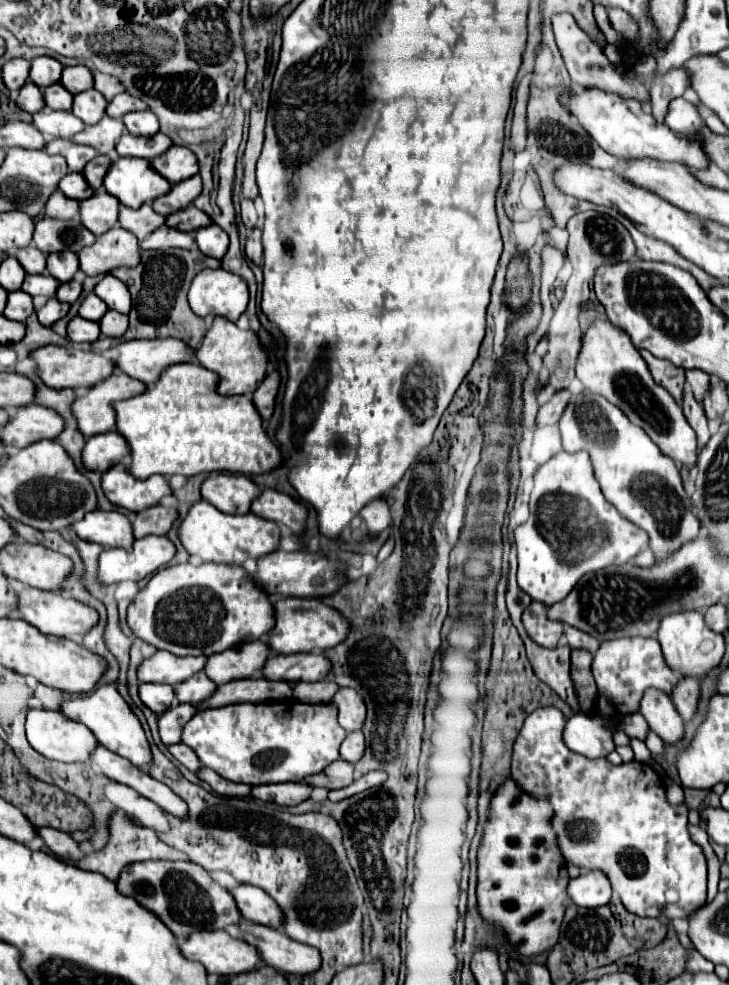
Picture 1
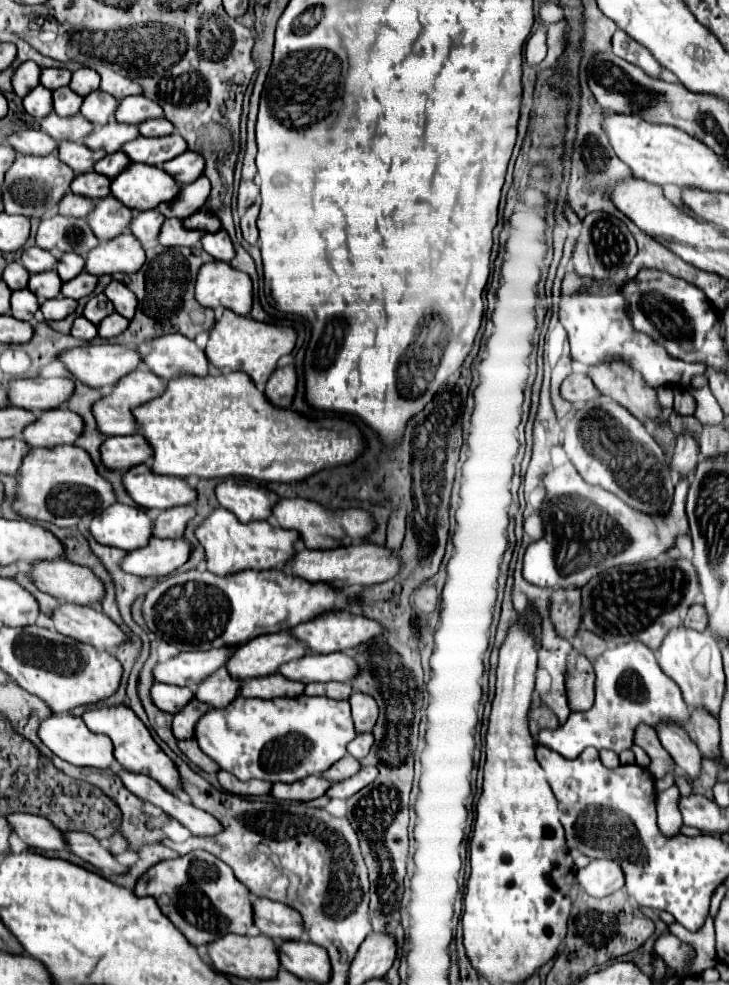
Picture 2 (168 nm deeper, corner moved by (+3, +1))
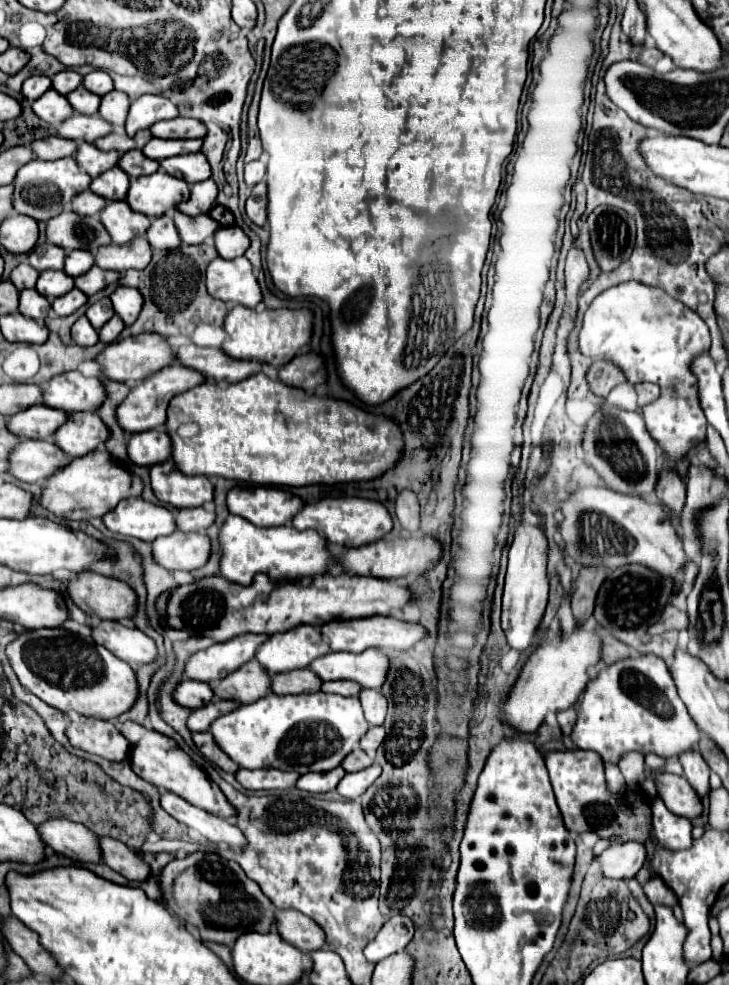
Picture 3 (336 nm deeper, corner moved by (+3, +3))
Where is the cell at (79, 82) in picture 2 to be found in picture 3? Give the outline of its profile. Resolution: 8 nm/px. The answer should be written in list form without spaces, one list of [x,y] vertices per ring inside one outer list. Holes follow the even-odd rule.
[[[92,71],[92,73],[84,75],[82,87],[86,87],[88,91],[92,91],[92,93],[96,93],[96,95],[100,95],[100,97],[114,89],[112,79],[110,79],[110,75],[108,75],[106,71]]]

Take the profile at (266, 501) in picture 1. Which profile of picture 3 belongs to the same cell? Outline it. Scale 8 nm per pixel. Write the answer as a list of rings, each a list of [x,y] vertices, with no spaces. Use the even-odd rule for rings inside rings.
[[[326,497],[318,503],[304,505],[302,511],[294,515],[292,525],[300,531],[304,531],[304,529],[318,531],[326,539],[328,545],[360,547],[360,545],[378,541],[384,535],[388,535],[392,529],[392,517],[390,517],[388,509],[378,501],[360,499],[360,497],[340,497],[340,499]]]

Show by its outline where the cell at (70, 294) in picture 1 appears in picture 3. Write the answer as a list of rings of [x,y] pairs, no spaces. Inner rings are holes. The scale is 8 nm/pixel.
[[[90,267],[90,271],[86,271],[84,275],[74,279],[76,289],[80,289],[84,295],[94,295],[98,291],[102,291],[106,285],[116,283],[118,281],[118,273],[116,271],[104,271],[100,267]]]

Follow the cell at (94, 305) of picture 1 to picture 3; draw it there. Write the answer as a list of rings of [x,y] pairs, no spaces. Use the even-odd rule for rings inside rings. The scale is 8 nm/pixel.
[[[102,297],[94,305],[90,305],[88,311],[86,311],[86,317],[90,319],[94,329],[100,329],[112,315],[114,315],[114,309],[112,309],[112,303],[110,303],[108,297]]]

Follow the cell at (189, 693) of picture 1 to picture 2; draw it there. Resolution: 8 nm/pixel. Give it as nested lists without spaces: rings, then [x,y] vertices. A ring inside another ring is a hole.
[[[222,667],[220,671],[216,671],[214,675],[210,675],[206,681],[202,681],[196,689],[196,699],[204,701],[212,707],[226,707],[230,705],[238,695],[242,681],[234,679],[226,667]]]

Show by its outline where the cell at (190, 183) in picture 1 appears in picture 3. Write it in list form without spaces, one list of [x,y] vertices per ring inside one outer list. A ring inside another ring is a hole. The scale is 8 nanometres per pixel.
[[[206,179],[206,181],[194,183],[190,187],[190,199],[178,203],[176,211],[184,213],[184,215],[190,215],[190,217],[204,215],[214,207],[216,195],[218,195],[218,187],[216,187],[214,179]]]

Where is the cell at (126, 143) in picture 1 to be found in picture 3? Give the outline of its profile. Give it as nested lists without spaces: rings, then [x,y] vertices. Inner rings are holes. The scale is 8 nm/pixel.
[[[150,139],[142,153],[150,159],[162,161],[166,157],[174,157],[174,155],[184,155],[184,153],[196,153],[200,151],[202,139],[176,139],[176,141],[166,141],[166,139]]]

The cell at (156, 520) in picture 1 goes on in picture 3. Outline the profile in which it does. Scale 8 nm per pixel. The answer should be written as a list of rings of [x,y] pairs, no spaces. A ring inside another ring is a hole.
[[[196,507],[196,509],[174,509],[174,521],[176,521],[176,527],[178,531],[182,533],[206,533],[206,529],[214,523],[214,513],[208,513],[204,511],[202,507]]]

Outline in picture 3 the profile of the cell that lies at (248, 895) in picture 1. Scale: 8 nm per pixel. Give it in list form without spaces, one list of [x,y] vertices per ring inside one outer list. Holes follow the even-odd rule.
[[[280,909],[274,919],[274,929],[282,935],[284,941],[300,949],[302,953],[310,953],[324,947],[324,931],[296,909]]]

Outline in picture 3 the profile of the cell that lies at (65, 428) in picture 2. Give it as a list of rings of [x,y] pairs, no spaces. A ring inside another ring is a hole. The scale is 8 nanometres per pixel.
[[[92,411],[66,413],[66,421],[54,431],[54,443],[70,457],[94,451],[108,439],[108,429]]]

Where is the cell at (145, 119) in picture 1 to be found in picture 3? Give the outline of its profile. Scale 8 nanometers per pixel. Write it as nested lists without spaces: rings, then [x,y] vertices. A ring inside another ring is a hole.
[[[176,117],[154,123],[150,127],[150,133],[152,137],[160,137],[160,139],[196,139],[206,135],[206,127],[196,119]]]

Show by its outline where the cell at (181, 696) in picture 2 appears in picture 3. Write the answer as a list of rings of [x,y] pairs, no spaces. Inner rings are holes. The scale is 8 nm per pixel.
[[[180,681],[176,685],[176,689],[172,691],[172,699],[180,705],[180,707],[188,707],[188,709],[198,709],[202,705],[206,705],[208,701],[212,701],[212,689],[208,683],[200,683],[200,681]]]

